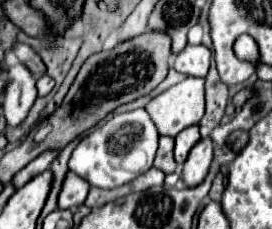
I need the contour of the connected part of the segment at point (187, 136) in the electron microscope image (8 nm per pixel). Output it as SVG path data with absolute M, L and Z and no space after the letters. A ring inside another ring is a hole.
M189 126L185 128L177 138L175 138L175 162L183 164L187 160L187 154L191 152L191 148L197 144L197 140L201 140L199 134L199 126Z

